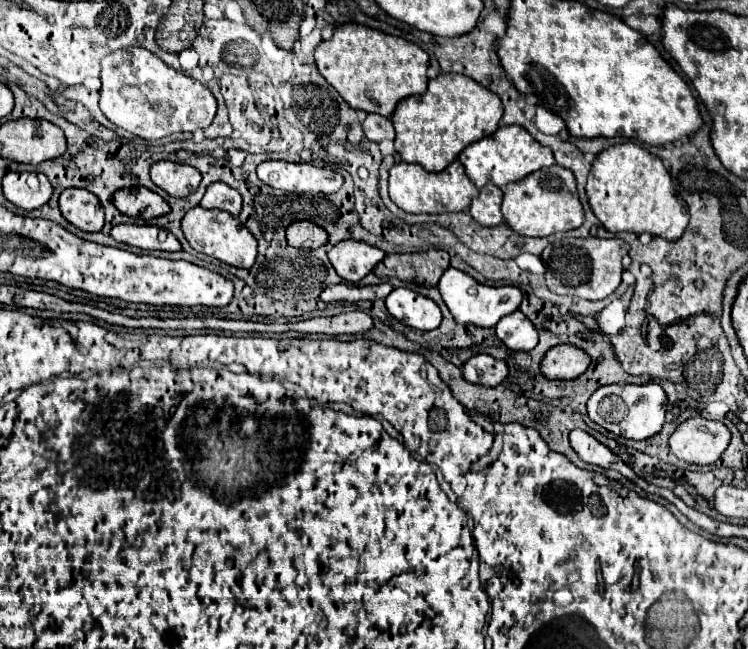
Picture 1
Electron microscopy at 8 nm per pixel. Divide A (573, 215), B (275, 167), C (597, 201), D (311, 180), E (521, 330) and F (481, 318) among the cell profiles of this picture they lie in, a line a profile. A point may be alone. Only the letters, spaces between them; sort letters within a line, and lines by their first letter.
A
B D
C
E
F

